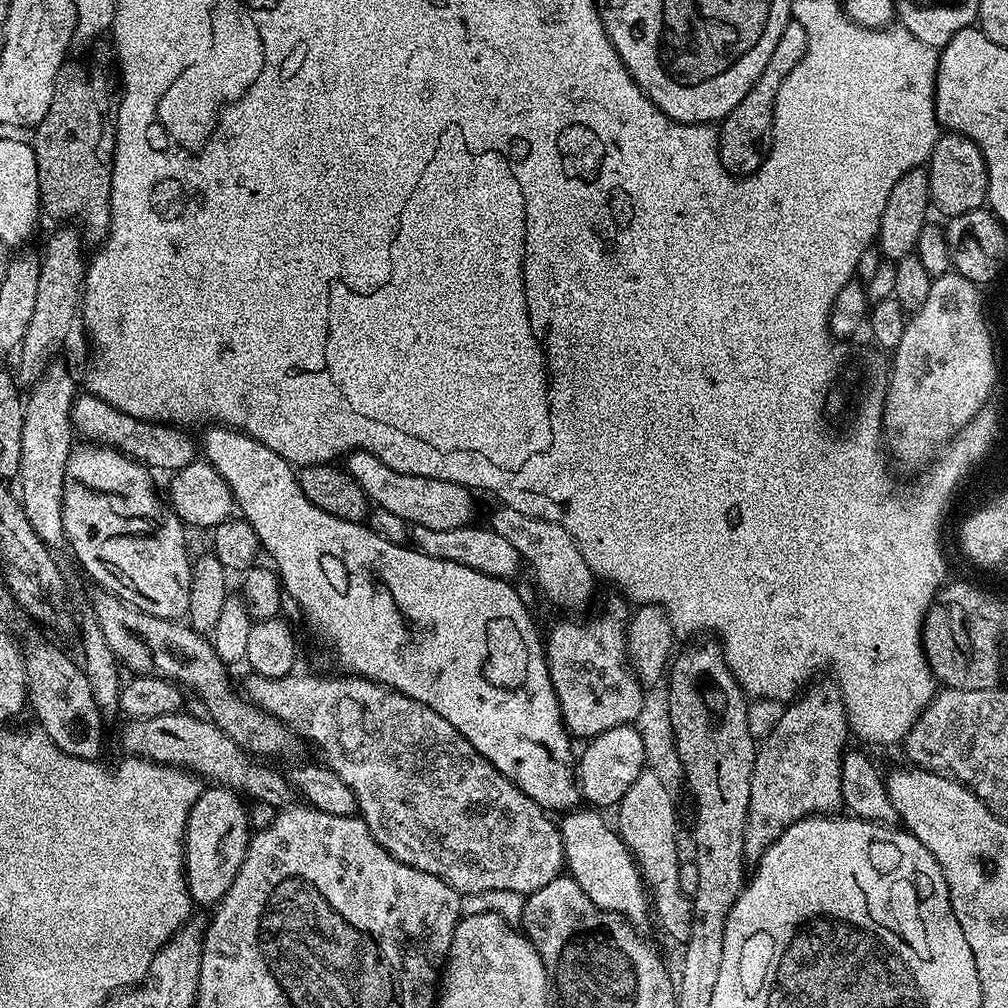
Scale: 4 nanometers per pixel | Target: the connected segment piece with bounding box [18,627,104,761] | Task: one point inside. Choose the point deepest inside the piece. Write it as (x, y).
(59, 691)

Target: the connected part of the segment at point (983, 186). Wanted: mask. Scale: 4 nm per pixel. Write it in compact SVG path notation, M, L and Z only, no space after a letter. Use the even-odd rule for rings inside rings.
M945 131L928 157L926 171L931 207L935 211L937 208L944 218L985 207L988 198L988 171L982 150L970 138Z

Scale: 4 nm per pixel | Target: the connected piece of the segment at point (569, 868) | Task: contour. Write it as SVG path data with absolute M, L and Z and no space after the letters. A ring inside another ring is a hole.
M569 810L563 813L558 824L560 837L564 843L564 863L567 875L576 880L578 886L582 886L586 898L590 898L590 902L594 902L603 912L617 912L619 916L625 916L631 924L643 926L647 920L650 920L650 896L646 891L645 881L641 877L641 871L637 867L633 855L629 852L627 845L624 844L617 829L611 823L608 825L600 817L603 815L599 811L580 811Z

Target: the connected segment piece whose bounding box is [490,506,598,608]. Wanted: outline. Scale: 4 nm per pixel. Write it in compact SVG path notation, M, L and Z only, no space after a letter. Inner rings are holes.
M496 506L492 512L490 526L514 550L520 552L520 559L525 565L532 567L534 583L541 593L549 596L560 608L584 608L592 600L592 591L598 585L597 577L592 575L590 566L586 566L586 558L578 550L574 538L561 524L546 522L542 518L530 518L513 508Z

